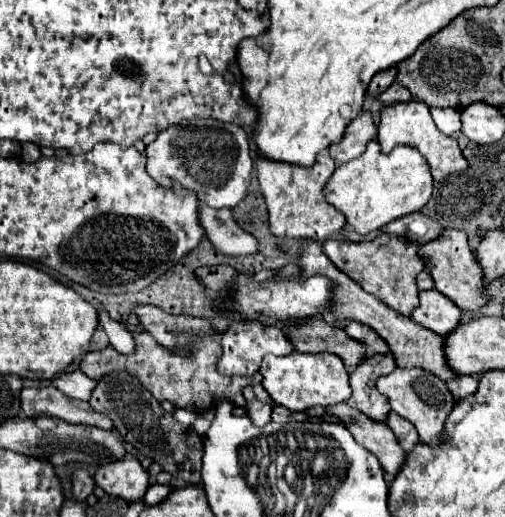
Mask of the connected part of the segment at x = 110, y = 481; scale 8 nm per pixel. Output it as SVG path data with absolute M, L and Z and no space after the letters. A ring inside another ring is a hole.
M125 454L125 458L115 460L109 466L99 466L95 472L95 484L107 494L139 500L149 486L149 474L133 454Z

